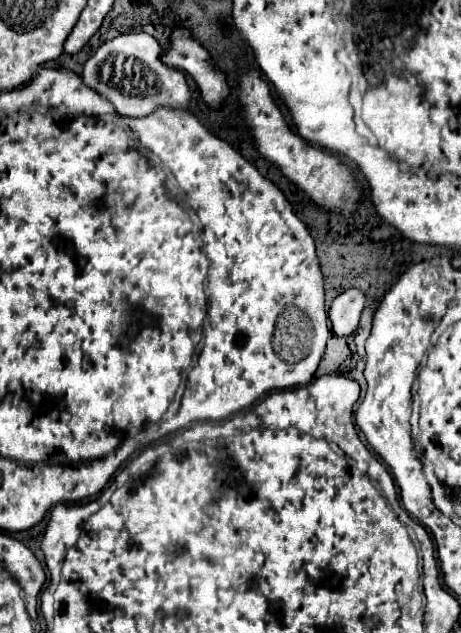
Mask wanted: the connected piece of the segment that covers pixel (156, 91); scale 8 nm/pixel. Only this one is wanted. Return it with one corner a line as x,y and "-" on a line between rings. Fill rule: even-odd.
120,34
98,48
98,52
84,64
82,72
84,84
94,88
102,98
106,98
120,116
142,118
152,114
156,108
180,108
188,110
190,88
186,84
184,72
168,68
162,62
162,48
150,34
-
126,78
126,90
122,82

